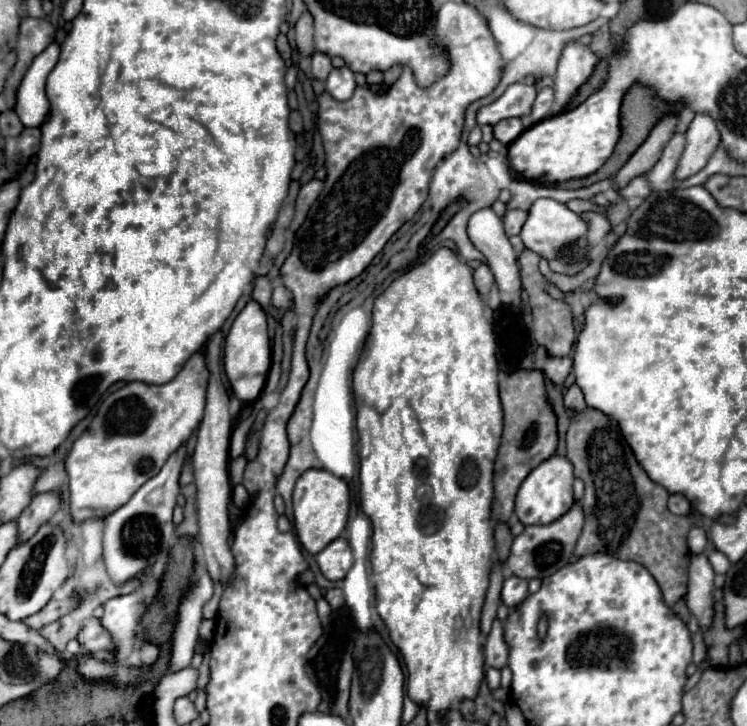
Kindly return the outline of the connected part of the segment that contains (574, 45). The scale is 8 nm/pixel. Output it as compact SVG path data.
M579 40L567 42L555 76L555 102L559 104L559 110L565 108L565 104L575 96L577 88L591 76L597 62L599 58L589 46L581 44Z

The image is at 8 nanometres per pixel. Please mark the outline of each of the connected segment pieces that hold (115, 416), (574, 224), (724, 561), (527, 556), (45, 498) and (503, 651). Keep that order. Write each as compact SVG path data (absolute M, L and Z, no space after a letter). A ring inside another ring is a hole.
M195 352L181 372L167 384L149 386L143 382L129 382L117 392L111 392L103 404L99 414L93 418L91 426L83 432L83 436L73 444L69 458L65 462L69 474L69 488L71 488L71 516L75 522L85 522L93 516L107 516L119 506L123 506L131 494L143 482L155 476L161 470L163 462L193 434L203 418L205 408L205 390L207 390L207 368L205 360L199 352Z
M539 198L529 206L527 220L525 220L519 236L525 244L525 248L529 248L529 250L537 252L539 256L545 256L551 260L551 258L557 258L559 248L573 244L585 232L587 232L587 224L575 212L571 212L565 204L551 200L551 198Z
M717 550L711 553L708 558L716 574L726 574L731 566L727 557Z
M573 506L565 516L559 520L547 524L547 526L525 526L525 530L513 540L511 554L507 558L507 570L519 578L531 580L531 578L547 578L555 574L559 568L569 564L569 558L573 554L575 542L583 528L583 510L581 506Z
M57 492L35 494L27 510L23 510L23 514L17 518L19 534L21 534L19 542L25 542L27 538L31 538L43 522L51 520L53 514L59 510L59 504L61 504L61 498Z
M499 620L493 622L493 628L483 646L485 652L485 666L503 668L507 664L507 644L503 640L503 624Z

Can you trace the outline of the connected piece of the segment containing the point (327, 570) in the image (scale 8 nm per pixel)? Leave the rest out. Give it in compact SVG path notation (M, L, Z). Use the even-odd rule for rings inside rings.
M337 538L333 540L327 548L323 548L317 556L317 564L323 572L325 578L337 582L337 580L343 580L347 576L347 572L351 570L355 558L353 558L353 552L347 544L345 538Z

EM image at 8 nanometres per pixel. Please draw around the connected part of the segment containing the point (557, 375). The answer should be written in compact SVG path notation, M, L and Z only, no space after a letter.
M537 348L537 368L543 370L547 380L561 386L571 372L571 358L551 358L545 348Z

